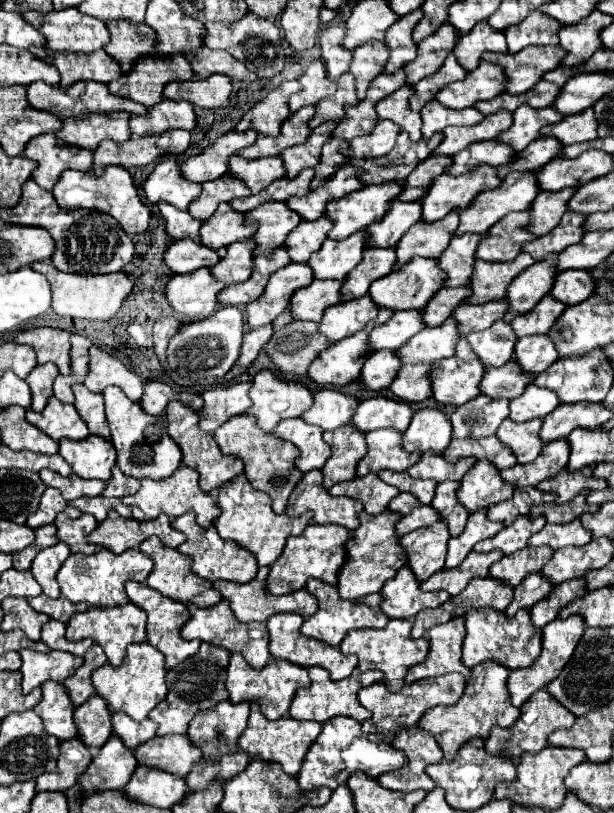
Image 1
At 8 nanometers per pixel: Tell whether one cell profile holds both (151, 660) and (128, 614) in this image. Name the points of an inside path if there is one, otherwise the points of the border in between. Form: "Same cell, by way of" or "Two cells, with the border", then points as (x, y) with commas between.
Two cells, with the border (107, 663), (110, 666), (120, 667), (126, 659), (127, 649), (133, 643), (141, 644), (146, 641)

